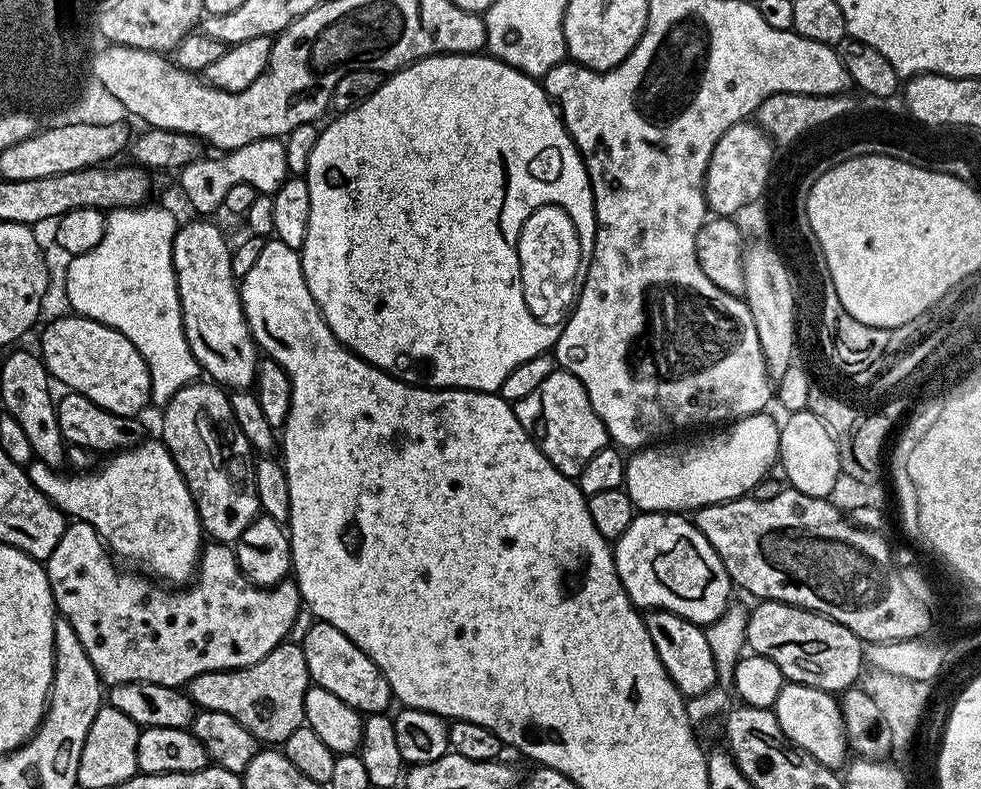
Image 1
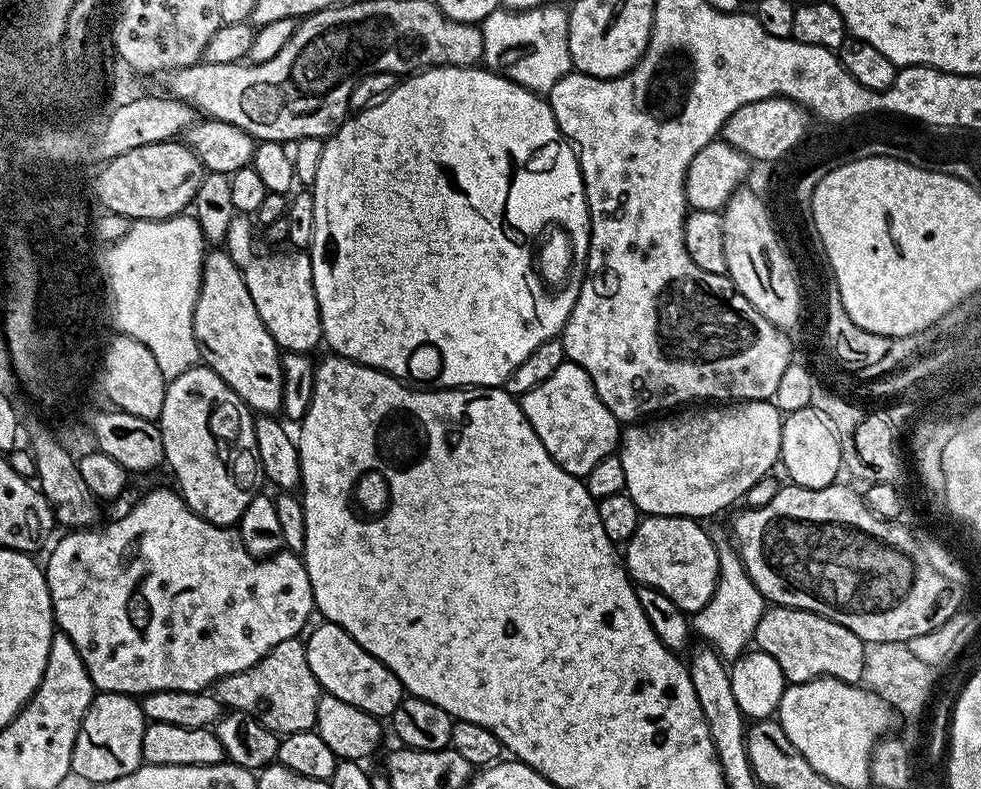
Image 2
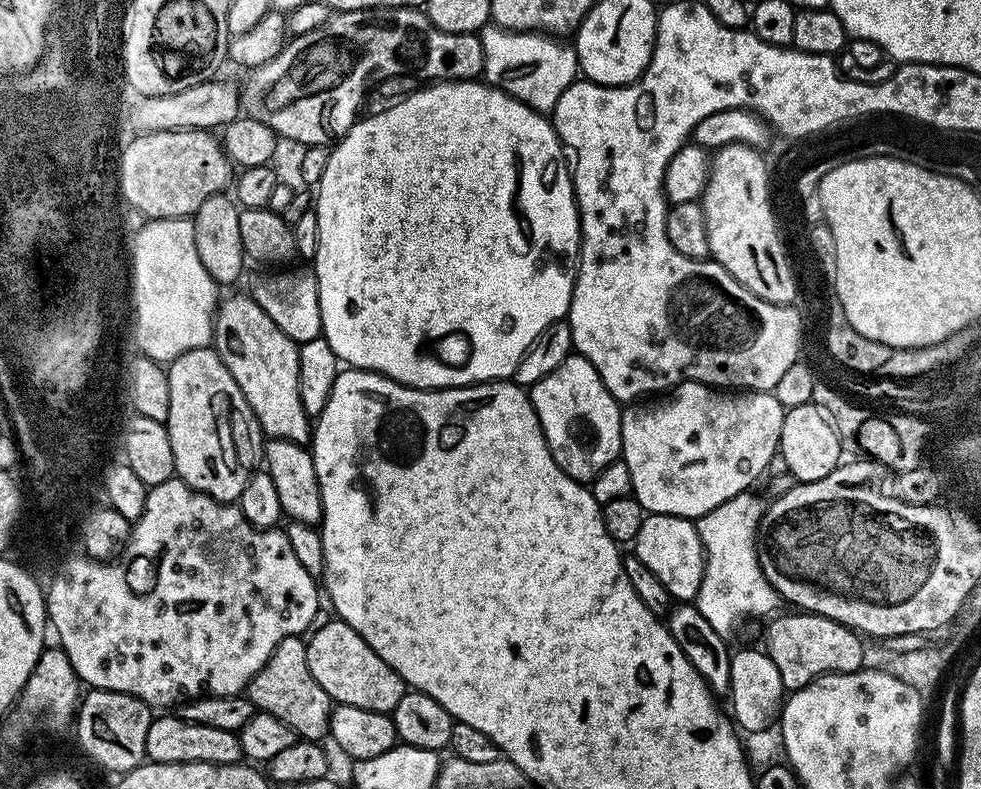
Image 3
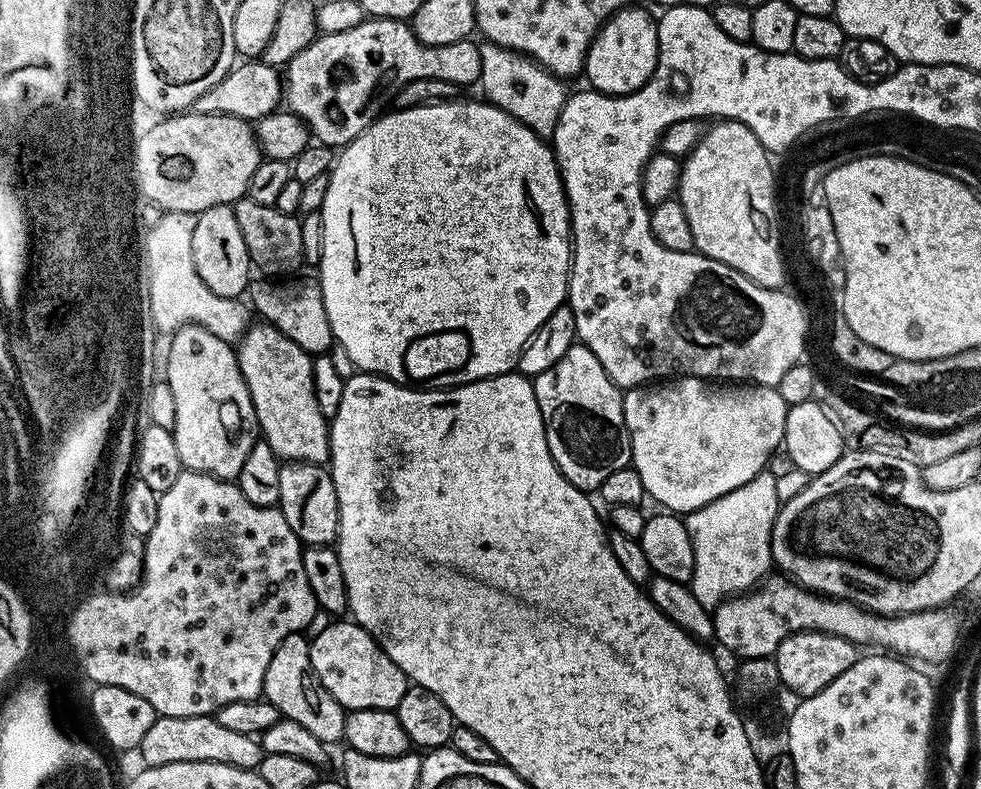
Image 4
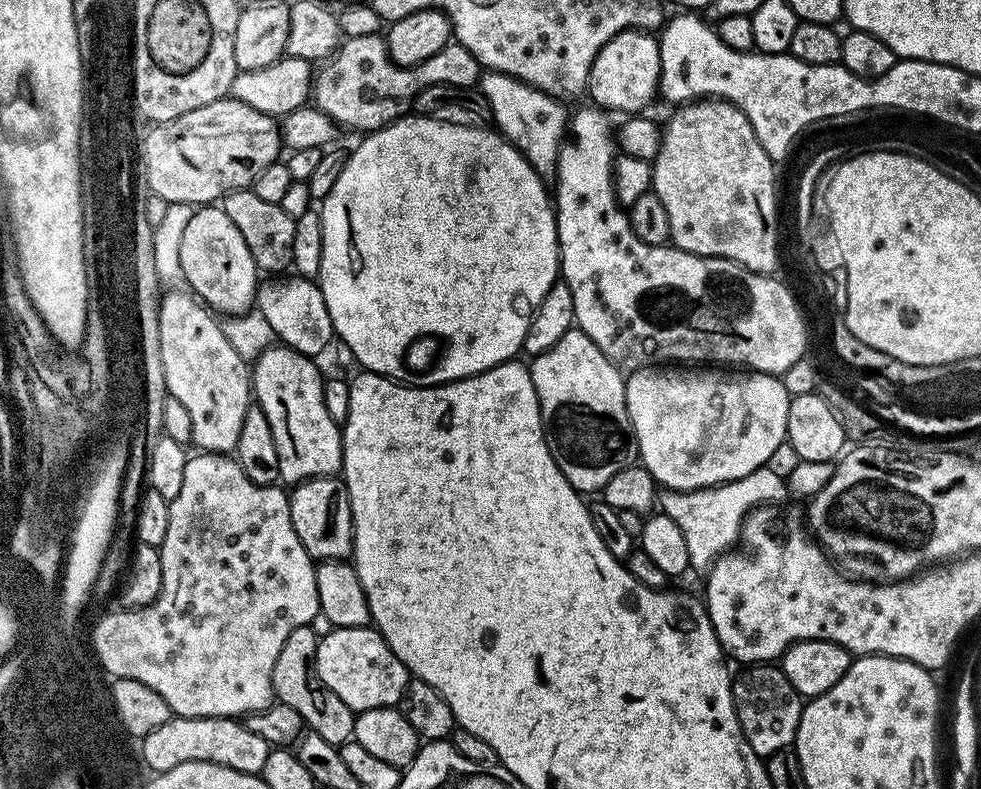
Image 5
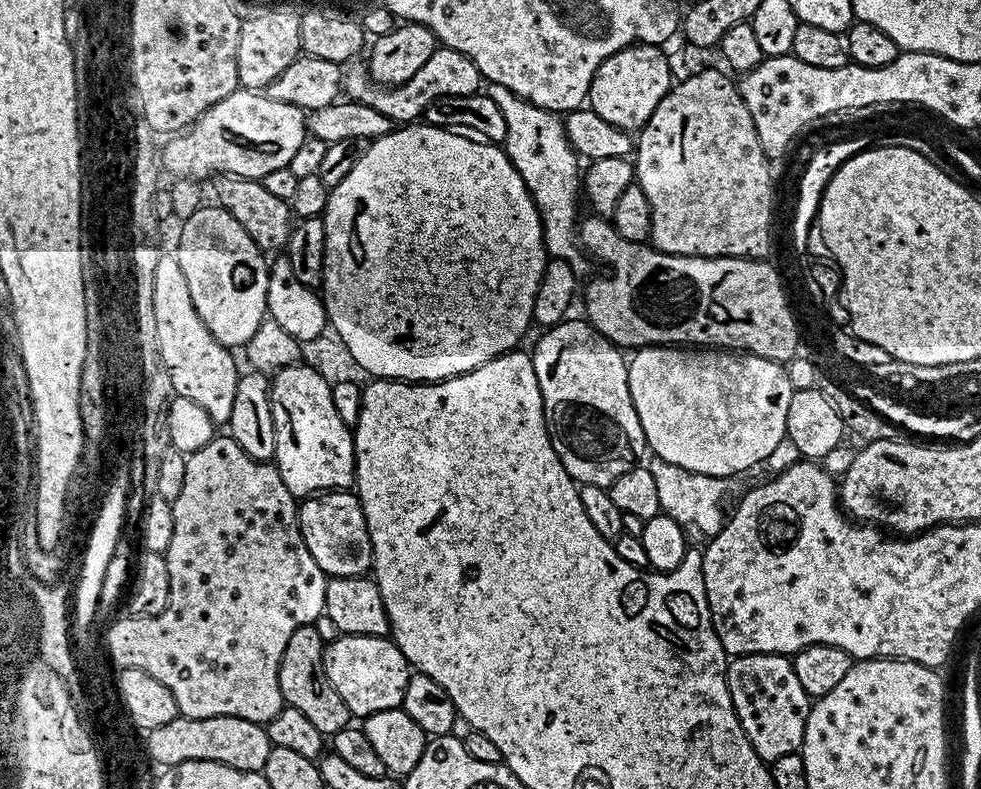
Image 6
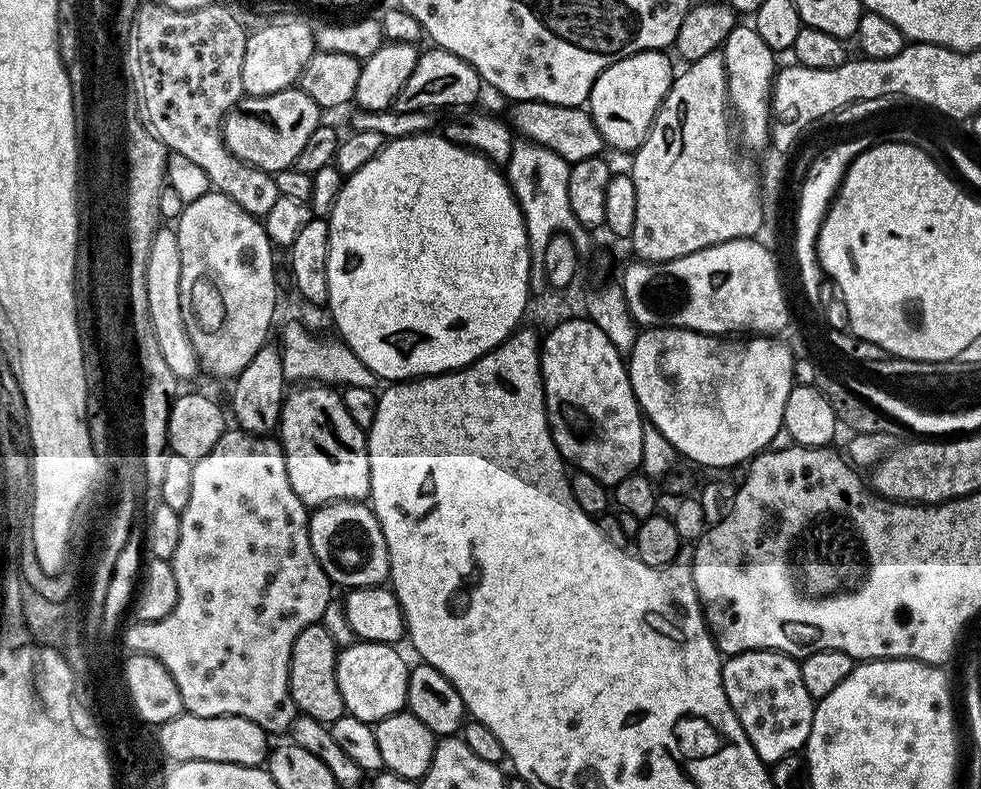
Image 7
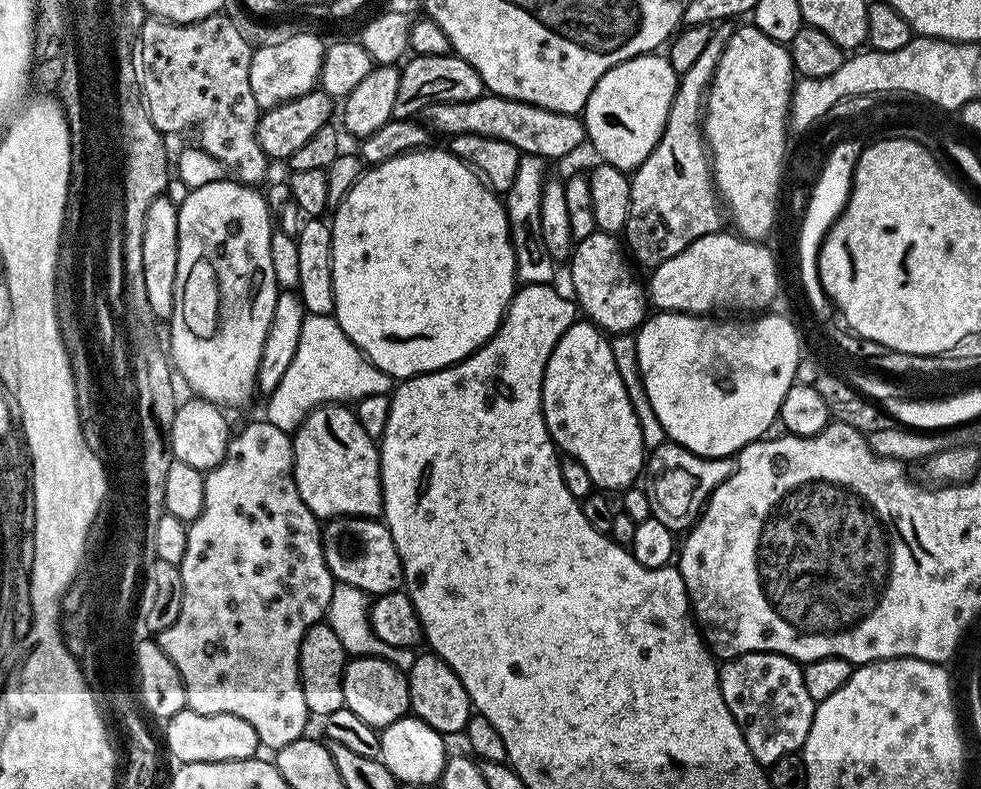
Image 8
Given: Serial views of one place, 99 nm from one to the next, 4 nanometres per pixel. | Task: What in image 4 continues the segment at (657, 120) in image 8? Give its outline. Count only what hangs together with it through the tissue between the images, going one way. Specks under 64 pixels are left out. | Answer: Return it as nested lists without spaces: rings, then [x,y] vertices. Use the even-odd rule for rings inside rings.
[[[629,6],[611,16],[588,45],[582,72],[588,75],[589,85],[607,96],[625,96],[641,88],[654,74],[660,53],[656,26],[657,21],[653,17],[651,20],[644,8]]]

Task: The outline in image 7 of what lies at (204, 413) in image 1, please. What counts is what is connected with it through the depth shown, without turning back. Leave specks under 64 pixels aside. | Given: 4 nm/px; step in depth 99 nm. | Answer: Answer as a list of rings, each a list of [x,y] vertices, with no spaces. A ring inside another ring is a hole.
[[[160,226],[154,234],[146,262],[146,298],[150,298],[150,318],[154,322],[154,334],[158,338],[158,350],[166,360],[166,366],[181,381],[188,380],[198,369],[196,352],[188,332],[184,328],[182,306],[180,305],[180,279],[182,258],[178,250],[178,238],[171,227]]]

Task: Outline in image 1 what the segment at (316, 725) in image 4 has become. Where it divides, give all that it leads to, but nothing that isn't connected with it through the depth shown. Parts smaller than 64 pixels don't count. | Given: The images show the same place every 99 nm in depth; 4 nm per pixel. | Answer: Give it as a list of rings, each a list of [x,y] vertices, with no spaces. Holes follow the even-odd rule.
[[[285,642],[270,650],[266,658],[258,658],[258,662],[245,668],[198,674],[198,678],[186,685],[186,691],[197,709],[230,714],[230,718],[242,722],[256,740],[268,746],[280,746],[290,734],[294,734],[294,730],[305,727],[304,703],[309,687],[303,647],[299,643]]]

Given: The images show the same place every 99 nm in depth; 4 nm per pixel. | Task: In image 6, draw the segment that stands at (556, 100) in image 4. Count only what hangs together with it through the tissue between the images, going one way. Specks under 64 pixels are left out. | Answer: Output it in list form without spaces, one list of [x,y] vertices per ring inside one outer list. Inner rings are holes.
[[[488,84],[486,94],[498,102],[498,110],[502,110],[502,118],[506,118],[506,138],[502,150],[508,155],[508,163],[518,170],[522,182],[526,182],[527,199],[536,203],[534,211],[542,222],[545,253],[565,260],[577,277],[587,277],[590,260],[578,239],[576,216],[576,196],[578,200],[582,192],[582,164],[564,132],[564,120],[555,112],[515,96],[506,90],[506,86]]]

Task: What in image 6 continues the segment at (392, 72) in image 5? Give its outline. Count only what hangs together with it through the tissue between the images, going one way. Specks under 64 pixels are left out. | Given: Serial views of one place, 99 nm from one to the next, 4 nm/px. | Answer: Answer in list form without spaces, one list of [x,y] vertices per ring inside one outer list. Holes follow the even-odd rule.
[[[443,46],[437,47],[436,52],[426,58],[426,66],[422,66],[422,70],[418,70],[418,74],[414,74],[414,78],[404,84],[381,86],[373,81],[372,75],[364,66],[352,68],[349,72],[347,69],[342,76],[342,92],[347,99],[372,106],[374,110],[378,110],[378,114],[386,114],[386,118],[393,122],[415,121],[424,108],[430,106],[430,102],[443,96],[477,95],[481,91],[480,84],[482,88],[482,77],[474,62],[470,62],[466,54]]]

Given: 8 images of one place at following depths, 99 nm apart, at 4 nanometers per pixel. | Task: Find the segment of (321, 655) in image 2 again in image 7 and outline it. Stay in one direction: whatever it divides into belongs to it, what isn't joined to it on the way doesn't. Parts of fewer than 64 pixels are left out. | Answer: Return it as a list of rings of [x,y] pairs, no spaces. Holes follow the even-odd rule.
[[[369,640],[353,642],[339,649],[336,657],[338,690],[342,690],[342,702],[347,715],[374,726],[380,720],[385,720],[394,714],[405,711],[408,702],[408,673],[410,671],[410,664],[407,664],[400,657],[400,650],[399,647],[390,644],[379,644]]]

